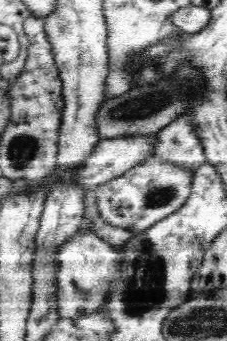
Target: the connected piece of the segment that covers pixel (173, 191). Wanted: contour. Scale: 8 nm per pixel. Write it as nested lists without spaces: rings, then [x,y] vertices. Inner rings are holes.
[[[153,155],[125,174],[98,186],[100,215],[110,221],[111,225],[127,229],[133,234],[147,232],[187,202],[192,193],[194,170]]]

